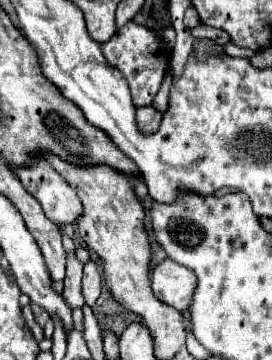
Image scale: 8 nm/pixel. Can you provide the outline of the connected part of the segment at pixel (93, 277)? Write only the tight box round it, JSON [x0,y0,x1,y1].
[81,260,101,308]

